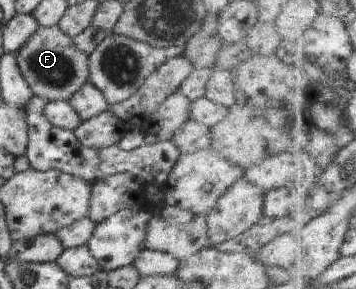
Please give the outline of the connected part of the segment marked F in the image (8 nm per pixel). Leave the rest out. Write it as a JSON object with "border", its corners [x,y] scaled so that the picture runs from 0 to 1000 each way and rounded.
{"border":[[[163,87],[107,93],[87,135],[53,170],[45,190],[48,232],[53,232],[65,273],[70,273],[96,329],[118,336],[129,353],[194,346],[213,315],[222,315],[247,284],[247,190],[233,183],[233,173],[225,173],[205,149],[205,131],[177,114],[177,104],[166,100]]]}

